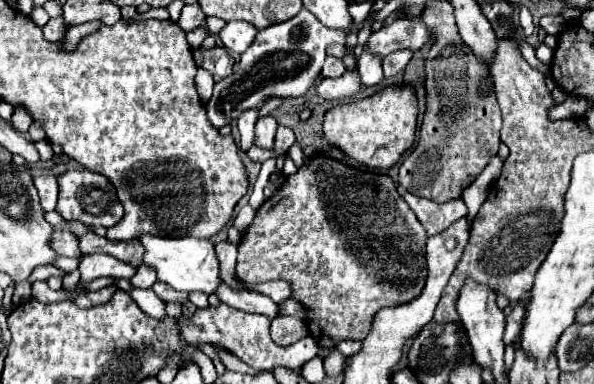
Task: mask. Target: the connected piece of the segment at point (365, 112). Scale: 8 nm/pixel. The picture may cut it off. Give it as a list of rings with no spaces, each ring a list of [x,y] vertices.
[[[386,87],[376,95],[336,105],[324,115],[324,137],[368,169],[388,171],[416,141],[416,97],[412,87]]]

